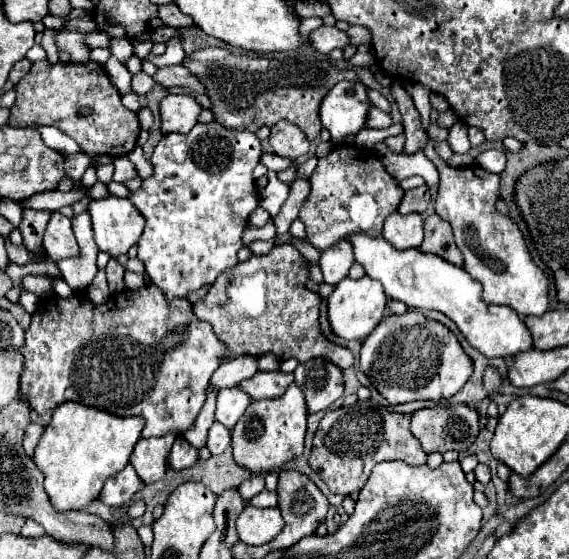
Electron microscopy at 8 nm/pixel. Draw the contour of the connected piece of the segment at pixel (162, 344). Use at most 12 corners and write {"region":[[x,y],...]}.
{"region":[[154,284],[32,314],[20,392],[182,436],[224,342]]}

